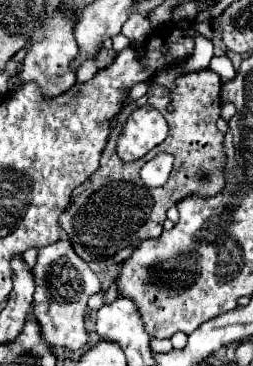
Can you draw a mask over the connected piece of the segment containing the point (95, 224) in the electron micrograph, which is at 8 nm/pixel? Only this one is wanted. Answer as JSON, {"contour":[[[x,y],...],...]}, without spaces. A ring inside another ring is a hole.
{"contour":[[[211,70],[191,72],[183,74],[175,80],[173,88],[167,90],[165,86],[151,82],[149,90],[139,100],[129,100],[121,108],[115,120],[115,128],[111,130],[109,142],[105,146],[105,152],[101,156],[99,170],[77,190],[71,194],[71,204],[67,210],[59,216],[59,226],[67,234],[69,242],[73,244],[73,250],[79,258],[85,262],[103,262],[113,260],[113,256],[127,248],[133,242],[141,242],[147,238],[159,238],[163,232],[165,212],[179,200],[187,196],[213,196],[225,188],[225,150],[223,150],[223,134],[217,128],[217,120],[221,116],[221,78]],[[149,104],[157,108],[167,124],[169,124],[169,136],[155,146],[145,158],[135,162],[123,162],[117,152],[117,136],[121,134],[121,128],[127,120],[127,116],[143,106]],[[167,104],[173,104],[173,112],[167,110]],[[159,152],[169,152],[175,158],[173,170],[169,180],[161,188],[145,188],[139,178],[141,166],[155,158]],[[199,172],[205,172],[205,178],[197,178]],[[133,186],[139,190],[145,190],[145,194],[133,194]]]}

